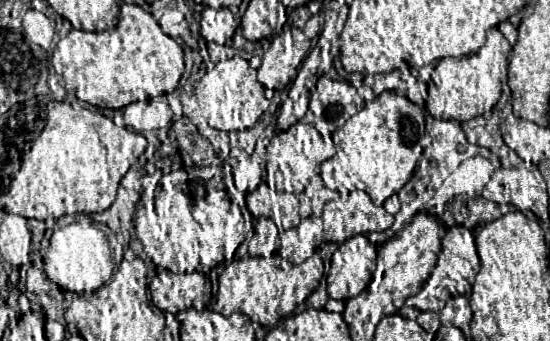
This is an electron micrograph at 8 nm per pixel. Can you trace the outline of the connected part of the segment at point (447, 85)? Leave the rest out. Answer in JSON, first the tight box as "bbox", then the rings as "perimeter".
{"bbox":[425,28,511,121],"perimeter":[[[491,28],[487,32],[487,42],[475,54],[461,58],[443,58],[431,75],[428,86],[428,98],[425,102],[427,112],[436,119],[469,121],[475,116],[489,112],[501,96],[502,82],[507,82],[507,54],[511,45],[507,38]]]}

